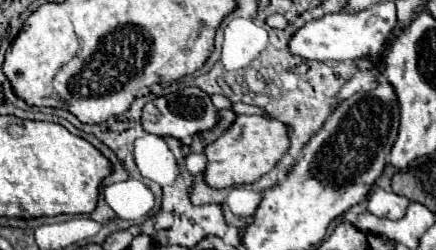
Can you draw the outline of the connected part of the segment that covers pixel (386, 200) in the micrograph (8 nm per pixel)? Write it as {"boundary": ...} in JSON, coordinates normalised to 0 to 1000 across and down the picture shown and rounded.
{"boundary":[[[856,752],[842,784],[842,840],[869,872],[911,880],[924,864],[938,800],[906,768],[888,768],[878,752]]]}

